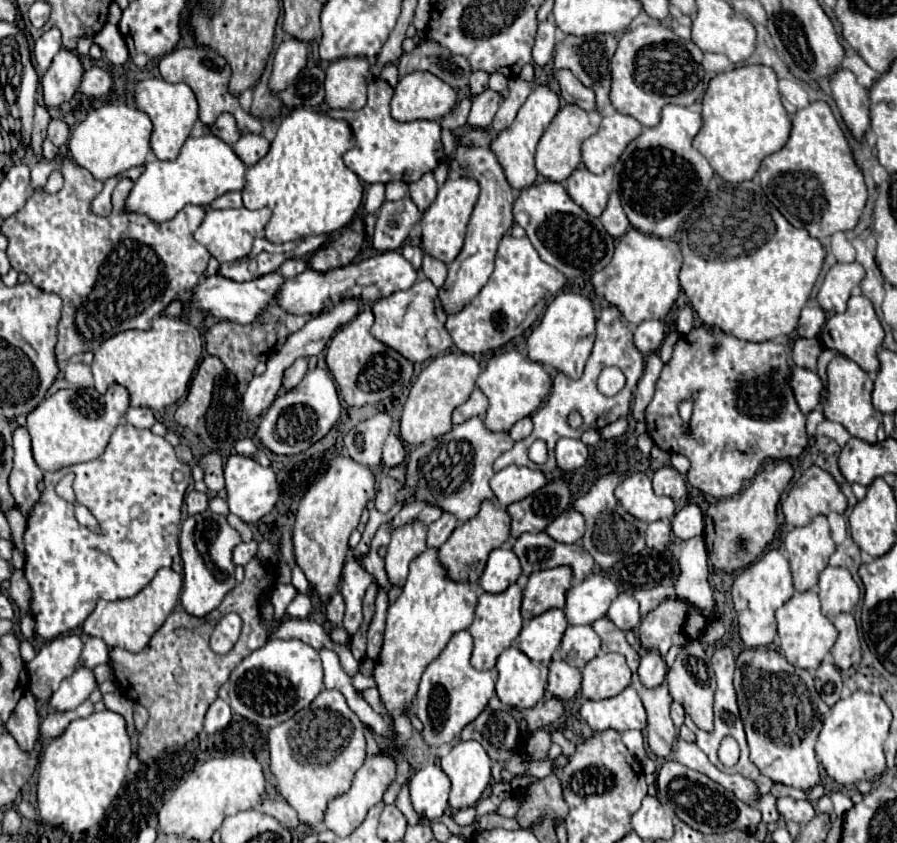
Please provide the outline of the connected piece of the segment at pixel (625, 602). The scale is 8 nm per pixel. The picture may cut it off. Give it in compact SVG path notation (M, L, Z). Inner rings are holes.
M619 593L619 597L611 603L607 617L623 631L635 629L641 623L639 603L631 593Z

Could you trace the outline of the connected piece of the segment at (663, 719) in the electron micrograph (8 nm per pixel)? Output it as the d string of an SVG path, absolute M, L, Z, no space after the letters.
M631 647L631 667L629 667L633 673L631 687L635 687L635 691L639 693L643 707L647 711L647 741L657 757L667 757L673 753L673 735L675 735L675 727L669 717L669 705L673 699L665 683L649 689L639 681L637 675L639 661L641 661L639 653Z

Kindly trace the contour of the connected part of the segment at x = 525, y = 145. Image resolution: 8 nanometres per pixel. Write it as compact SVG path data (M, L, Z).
M547 83L537 85L529 97L525 99L525 103L521 105L515 121L511 123L509 129L503 129L491 143L491 151L497 155L497 161L501 163L505 177L509 181L509 185L517 191L531 187L533 181L537 179L537 171L533 165L535 159L535 147L543 135L543 131L549 127L549 123L553 121L553 117L557 115L561 103L559 103L559 93L555 93Z

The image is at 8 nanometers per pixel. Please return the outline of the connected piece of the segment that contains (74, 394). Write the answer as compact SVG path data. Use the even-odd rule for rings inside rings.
M83 353L73 355L67 361L59 363L58 366L59 372L50 387L58 388L57 391L54 394L51 394L52 392L47 394L45 401L41 401L41 405L33 413L27 415L27 429L33 441L33 457L43 471L59 471L69 465L97 459L105 451L111 433L123 421L125 411L129 409L129 393L123 385L111 385L105 395L97 393L95 389L88 389L94 388L94 379L90 379L91 369L83 362Z

